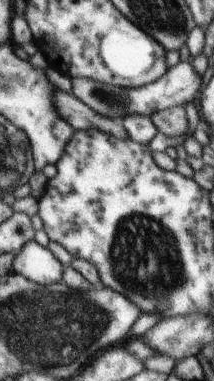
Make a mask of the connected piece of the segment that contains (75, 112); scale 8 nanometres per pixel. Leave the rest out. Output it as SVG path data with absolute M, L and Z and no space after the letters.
M55 89L53 93L53 105L63 121L67 121L75 130L97 129L103 133L109 133L118 139L128 139L127 131L123 126L123 120L113 121L107 119L93 109L84 105L73 93L69 94L61 89Z

